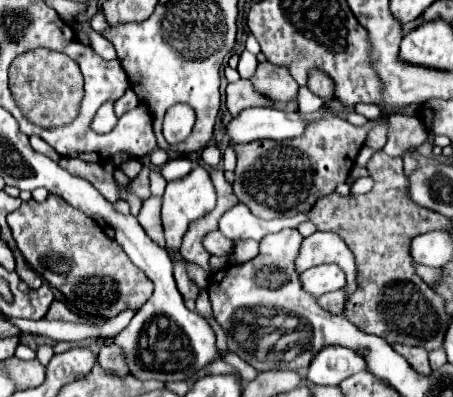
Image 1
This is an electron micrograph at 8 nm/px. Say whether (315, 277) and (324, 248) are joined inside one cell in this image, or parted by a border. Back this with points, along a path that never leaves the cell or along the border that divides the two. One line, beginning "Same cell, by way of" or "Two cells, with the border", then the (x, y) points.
Two cells, with the border (300, 273), (320, 264), (336, 263), (345, 272), (347, 281), (345, 289)

